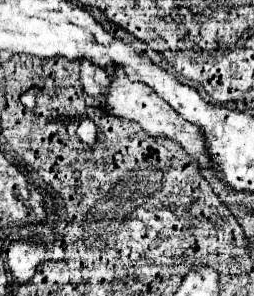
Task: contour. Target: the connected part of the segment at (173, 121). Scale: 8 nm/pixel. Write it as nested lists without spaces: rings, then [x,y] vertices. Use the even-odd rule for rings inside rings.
[[[121,66],[115,68],[113,80],[111,80],[111,88],[107,94],[107,102],[105,102],[105,110],[113,116],[125,118],[125,120],[133,120],[137,124],[143,126],[143,130],[151,136],[167,136],[171,140],[175,140],[177,144],[181,144],[185,148],[185,152],[199,162],[201,166],[211,168],[211,156],[205,150],[205,138],[201,134],[201,130],[197,126],[193,126],[191,122],[183,120],[181,116],[177,116],[149,86],[145,86],[143,82],[127,82],[127,76],[123,74]]]

